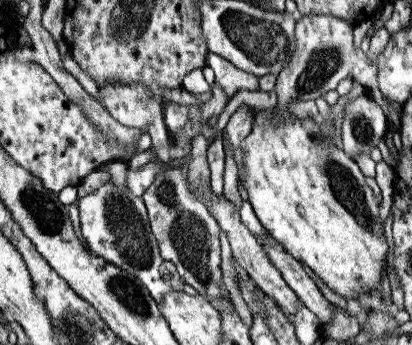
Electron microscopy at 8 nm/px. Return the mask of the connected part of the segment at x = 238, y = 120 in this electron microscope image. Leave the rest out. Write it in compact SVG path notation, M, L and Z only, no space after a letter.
M239 105L237 111L229 117L227 121L227 127L223 129L225 133L225 141L227 141L227 147L229 147L229 157L227 157L227 165L225 165L225 175L223 175L223 197L235 205L235 209L239 209L243 205L243 199L237 191L237 181L239 181L239 175L237 175L237 163L233 161L233 151L235 149L241 149L239 143L249 135L253 127L253 113L247 105Z

